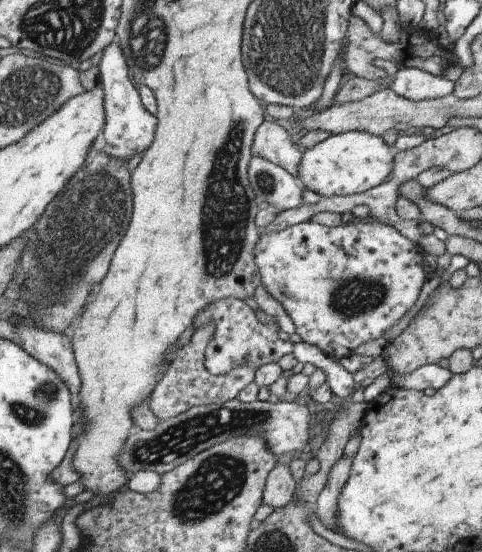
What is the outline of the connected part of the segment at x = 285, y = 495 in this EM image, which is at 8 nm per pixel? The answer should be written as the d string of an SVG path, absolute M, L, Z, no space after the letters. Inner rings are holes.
M278 461L268 473L263 503L275 509L282 508L291 502L296 487L289 464L282 464Z

